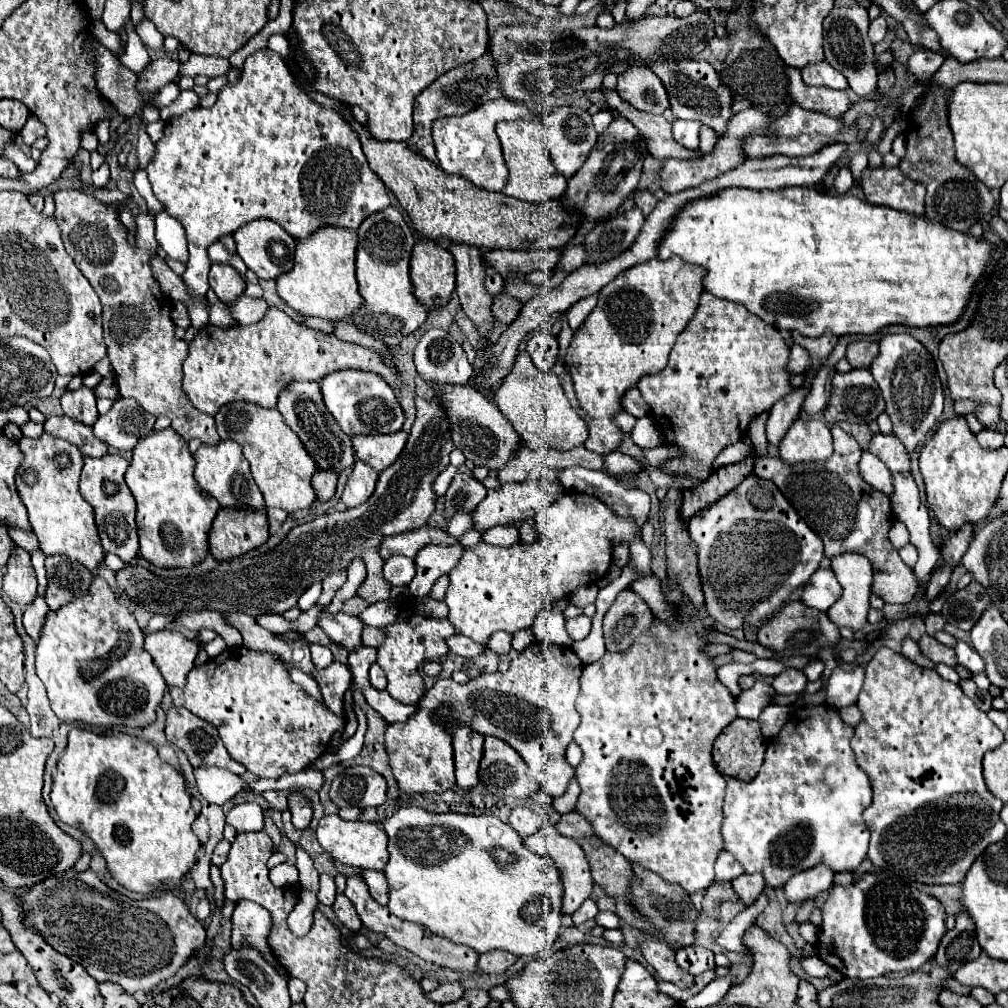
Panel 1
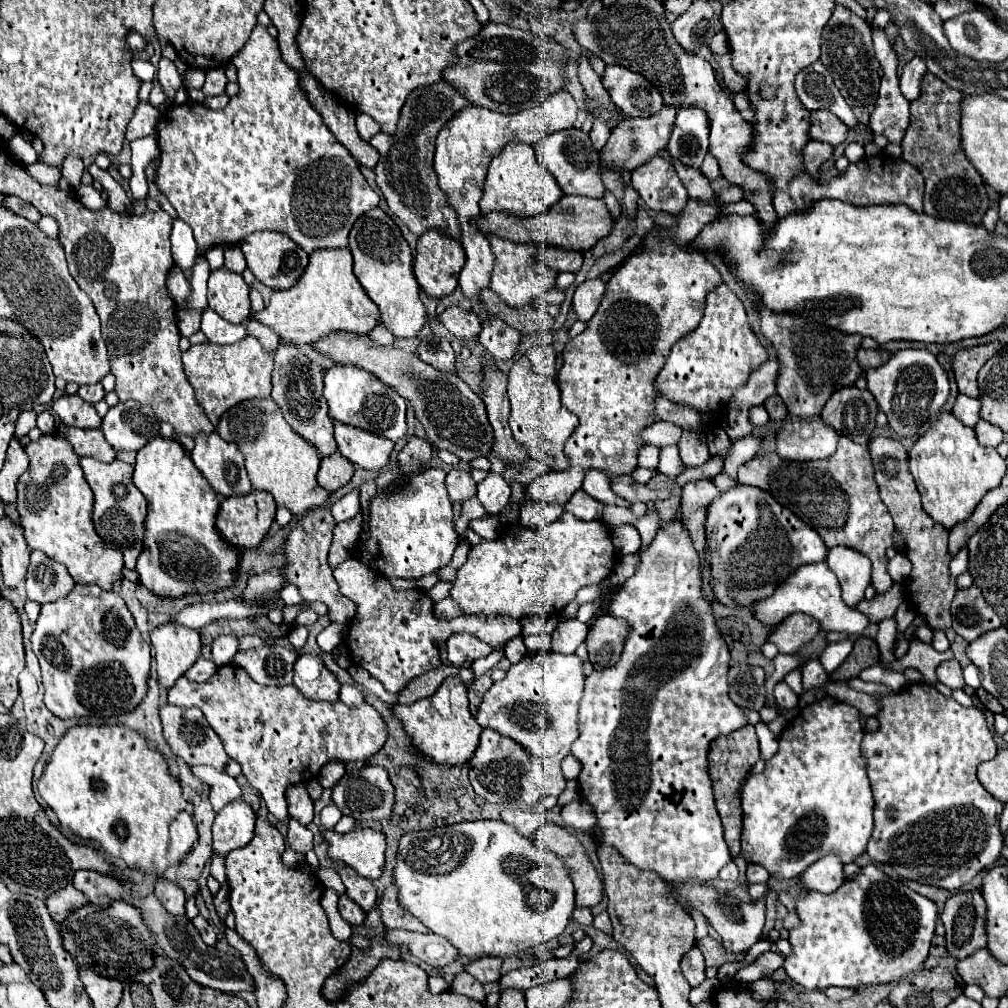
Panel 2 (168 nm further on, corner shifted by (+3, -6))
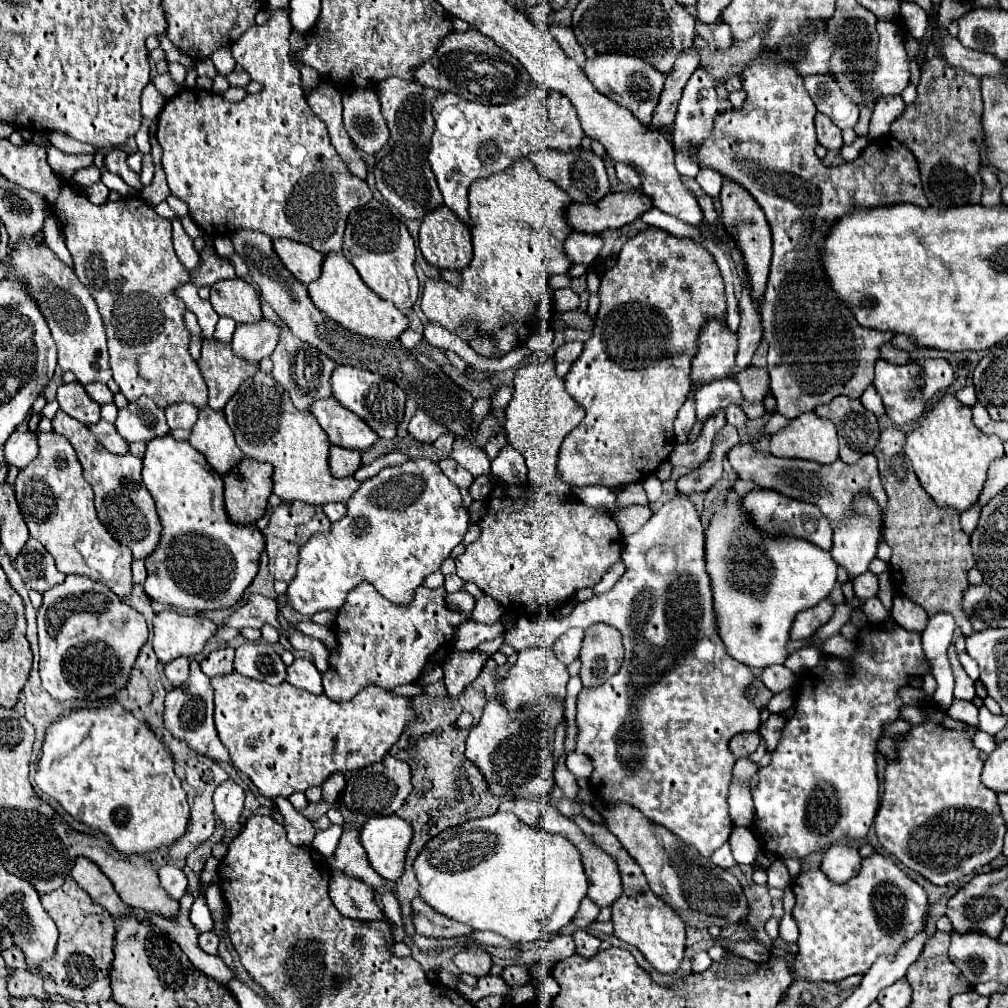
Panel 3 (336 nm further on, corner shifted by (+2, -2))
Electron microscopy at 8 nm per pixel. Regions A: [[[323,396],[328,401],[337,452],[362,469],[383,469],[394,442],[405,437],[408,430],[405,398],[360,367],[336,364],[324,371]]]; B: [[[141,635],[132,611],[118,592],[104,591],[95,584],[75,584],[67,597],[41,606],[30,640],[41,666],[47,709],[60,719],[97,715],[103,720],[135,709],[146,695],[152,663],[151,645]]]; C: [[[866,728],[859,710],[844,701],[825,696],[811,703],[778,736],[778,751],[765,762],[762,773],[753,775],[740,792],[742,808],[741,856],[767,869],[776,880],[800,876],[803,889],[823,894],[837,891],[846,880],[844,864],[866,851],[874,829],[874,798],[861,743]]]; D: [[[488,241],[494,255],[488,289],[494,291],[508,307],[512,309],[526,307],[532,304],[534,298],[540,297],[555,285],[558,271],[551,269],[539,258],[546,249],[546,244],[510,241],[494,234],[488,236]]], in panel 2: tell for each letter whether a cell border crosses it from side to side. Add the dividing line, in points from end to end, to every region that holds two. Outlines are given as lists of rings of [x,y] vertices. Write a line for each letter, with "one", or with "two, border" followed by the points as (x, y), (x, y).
A: two, border (331, 418), (363, 428), (373, 434), (394, 441)
B: one
C: two, border (843, 864), (836, 855), (827, 853), (812, 863), (800, 876)
D: one

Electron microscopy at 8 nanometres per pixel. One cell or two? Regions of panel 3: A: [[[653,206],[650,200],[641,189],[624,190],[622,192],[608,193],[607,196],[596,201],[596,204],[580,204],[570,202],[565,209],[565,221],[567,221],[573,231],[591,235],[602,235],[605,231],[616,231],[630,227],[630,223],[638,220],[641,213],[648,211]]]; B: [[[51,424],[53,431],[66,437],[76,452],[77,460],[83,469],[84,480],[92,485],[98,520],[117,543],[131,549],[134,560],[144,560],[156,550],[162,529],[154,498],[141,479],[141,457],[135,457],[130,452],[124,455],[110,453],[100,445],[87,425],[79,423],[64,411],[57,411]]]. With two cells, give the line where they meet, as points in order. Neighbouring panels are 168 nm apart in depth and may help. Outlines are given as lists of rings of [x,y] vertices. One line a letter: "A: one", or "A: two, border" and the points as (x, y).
A: one
B: one

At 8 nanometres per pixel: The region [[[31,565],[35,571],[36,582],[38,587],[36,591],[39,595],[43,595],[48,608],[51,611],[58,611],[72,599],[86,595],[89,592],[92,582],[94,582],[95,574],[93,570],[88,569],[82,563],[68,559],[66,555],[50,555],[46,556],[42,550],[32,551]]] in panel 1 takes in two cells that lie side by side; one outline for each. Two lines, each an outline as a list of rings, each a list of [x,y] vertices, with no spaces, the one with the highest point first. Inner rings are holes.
[[[39,549],[38,551],[32,551],[31,554],[31,565],[33,566],[32,568],[35,571],[36,575],[36,582],[38,582],[38,587],[36,588],[36,591],[39,593],[39,595],[45,596],[48,588],[48,573],[46,572],[46,566],[45,566],[45,561],[46,561],[46,555],[42,553],[42,550]]]
[[[66,555],[47,556],[45,566],[48,590],[44,599],[51,611],[58,611],[72,599],[86,595],[94,582],[93,570],[78,561],[68,559]]]

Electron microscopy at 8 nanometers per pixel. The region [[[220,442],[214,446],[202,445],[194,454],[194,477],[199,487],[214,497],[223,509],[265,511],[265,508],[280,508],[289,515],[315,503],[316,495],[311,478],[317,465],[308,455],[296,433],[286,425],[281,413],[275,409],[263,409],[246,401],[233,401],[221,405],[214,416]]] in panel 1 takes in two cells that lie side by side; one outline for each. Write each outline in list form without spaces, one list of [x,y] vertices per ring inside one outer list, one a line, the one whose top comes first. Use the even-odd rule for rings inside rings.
[[[233,401],[221,405],[214,419],[220,440],[235,441],[242,448],[244,458],[249,461],[252,478],[263,495],[265,508],[280,508],[289,515],[295,515],[296,512],[310,508],[315,503],[316,495],[311,485],[311,478],[317,470],[316,462],[308,455],[296,433],[286,425],[277,408],[263,409],[254,403]]]
[[[220,440],[217,445],[199,447],[196,454],[194,477],[199,487],[214,497],[223,509],[265,511],[263,495],[252,478],[249,461],[235,441]]]

